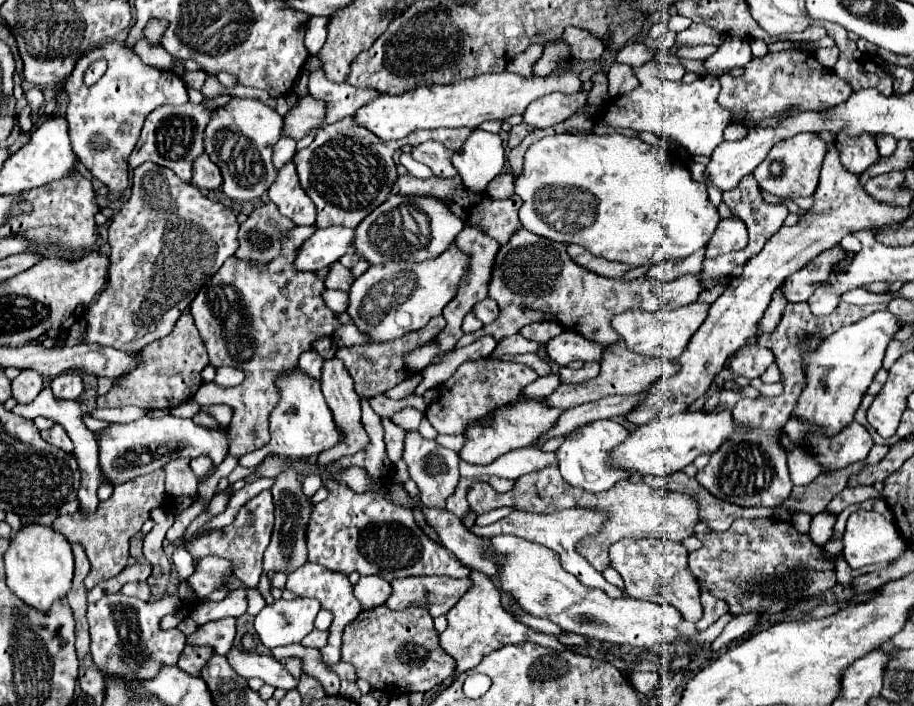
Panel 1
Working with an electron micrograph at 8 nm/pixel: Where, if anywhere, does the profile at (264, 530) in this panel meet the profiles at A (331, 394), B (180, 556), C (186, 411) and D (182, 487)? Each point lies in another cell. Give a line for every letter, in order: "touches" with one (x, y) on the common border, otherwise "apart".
A: apart
B: touches (188, 552)
C: apart
D: apart

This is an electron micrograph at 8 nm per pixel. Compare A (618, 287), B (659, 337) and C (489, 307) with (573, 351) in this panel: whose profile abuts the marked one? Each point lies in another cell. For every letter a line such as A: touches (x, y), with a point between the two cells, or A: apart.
A: touches (584, 336)
B: apart
C: apart

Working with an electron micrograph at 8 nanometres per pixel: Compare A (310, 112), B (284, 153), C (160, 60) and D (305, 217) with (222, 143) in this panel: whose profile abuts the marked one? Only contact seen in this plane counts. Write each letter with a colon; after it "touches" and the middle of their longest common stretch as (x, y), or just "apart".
A: touches (283, 127)
B: touches (272, 155)
C: apart
D: touches (275, 180)

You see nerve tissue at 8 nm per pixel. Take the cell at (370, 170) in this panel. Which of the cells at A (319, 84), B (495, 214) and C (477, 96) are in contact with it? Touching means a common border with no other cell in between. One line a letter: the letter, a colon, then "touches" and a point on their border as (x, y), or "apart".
A: touches (338, 120)
B: touches (393, 184)
C: touches (409, 133)

